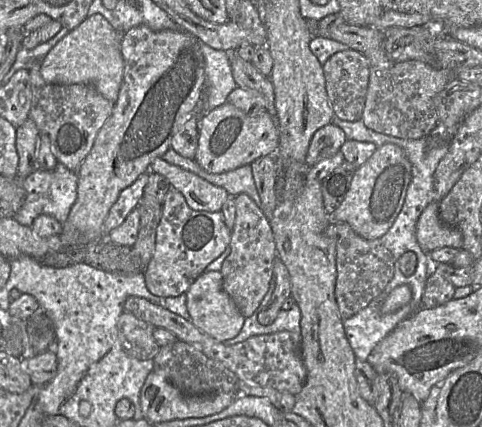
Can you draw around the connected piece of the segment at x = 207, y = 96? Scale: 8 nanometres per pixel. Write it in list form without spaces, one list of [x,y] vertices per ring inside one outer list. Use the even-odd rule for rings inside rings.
[[[200,42],[205,63],[204,96],[201,113],[210,112],[227,102],[229,94],[237,88],[230,67],[229,54]]]

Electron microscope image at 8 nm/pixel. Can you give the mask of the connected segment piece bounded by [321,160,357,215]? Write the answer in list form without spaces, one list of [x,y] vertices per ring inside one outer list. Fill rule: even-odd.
[[[343,161],[321,181],[321,191],[325,211],[331,215],[344,200],[357,168]]]

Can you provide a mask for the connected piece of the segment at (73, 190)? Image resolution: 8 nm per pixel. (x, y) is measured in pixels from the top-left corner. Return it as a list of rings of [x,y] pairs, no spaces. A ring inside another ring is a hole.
[[[58,162],[52,170],[37,167],[29,176],[20,181],[25,190],[25,199],[14,218],[22,225],[32,226],[41,214],[48,214],[64,224],[78,194],[78,173]]]

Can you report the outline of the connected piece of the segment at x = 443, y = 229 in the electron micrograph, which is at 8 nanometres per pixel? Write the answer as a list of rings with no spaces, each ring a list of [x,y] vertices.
[[[430,202],[421,213],[416,225],[416,238],[422,251],[430,254],[435,249],[460,249],[463,235],[455,227],[444,224],[439,217],[439,202]]]

